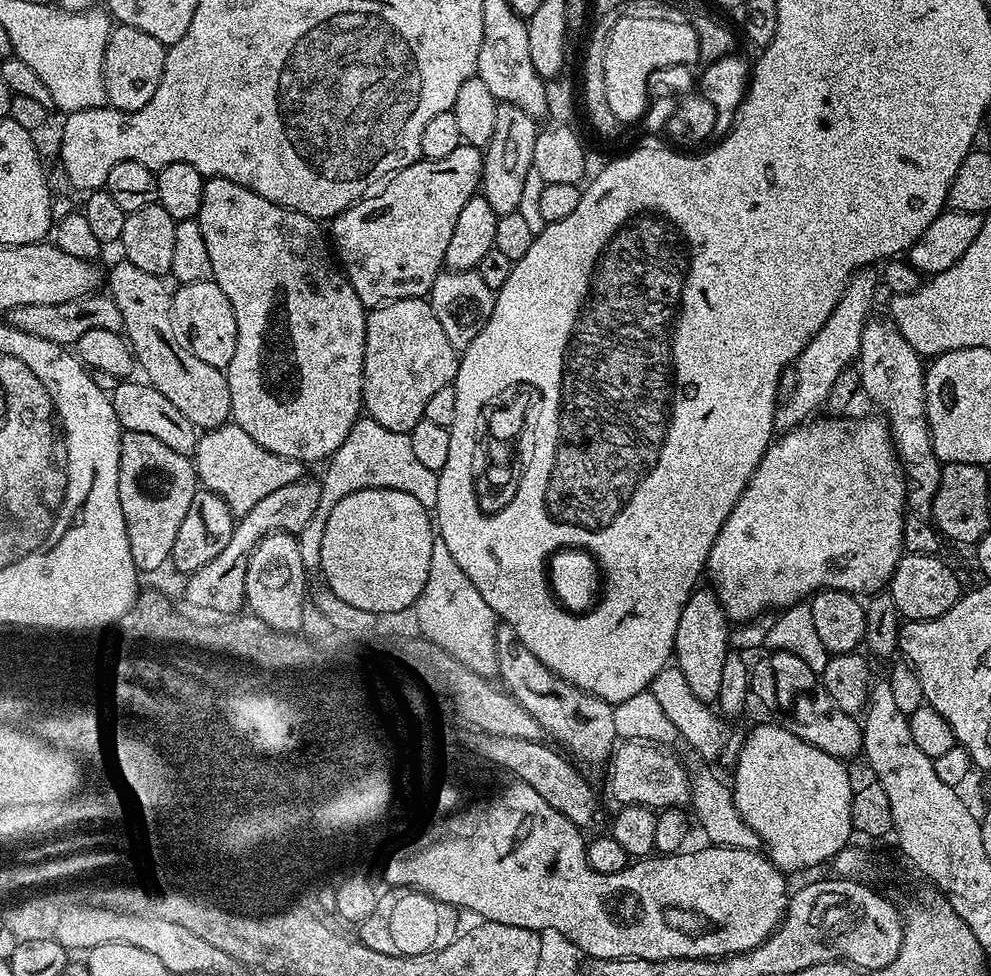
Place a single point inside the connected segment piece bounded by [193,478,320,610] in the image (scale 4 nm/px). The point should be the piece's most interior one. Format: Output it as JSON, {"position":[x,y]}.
{"position":[223,581]}

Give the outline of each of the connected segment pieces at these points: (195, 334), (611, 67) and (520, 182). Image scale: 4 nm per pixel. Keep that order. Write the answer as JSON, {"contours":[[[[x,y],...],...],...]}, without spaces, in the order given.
{"contours":[[[[189,279],[188,284],[178,287],[172,293],[172,313],[176,326],[184,334],[184,339],[191,346],[192,352],[202,362],[221,370],[227,369],[230,358],[234,358],[234,350],[238,346],[238,322],[234,318],[234,306],[230,306],[230,298],[222,294],[216,281]]],[[[621,21],[616,32],[611,34],[612,44],[606,50],[604,59],[604,81],[606,82],[606,102],[614,118],[620,120],[621,125],[628,126],[643,121],[645,112],[650,107],[650,93],[648,83],[650,76],[659,68],[678,66],[679,64],[695,65],[699,61],[698,36],[692,28],[680,27],[676,24],[659,24],[656,21]]],[[[498,103],[498,115],[494,122],[494,138],[490,138],[487,148],[482,152],[484,158],[482,195],[486,198],[486,202],[490,202],[490,210],[494,210],[497,217],[517,211],[524,200],[524,187],[528,184],[528,176],[533,175],[534,142],[538,131],[536,124],[538,124],[537,117],[531,116],[526,110],[512,104]]]]}

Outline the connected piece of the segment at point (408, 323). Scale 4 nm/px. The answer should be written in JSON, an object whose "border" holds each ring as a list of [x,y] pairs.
{"border":[[[424,298],[391,300],[388,304],[371,309],[366,316],[366,342],[364,343],[364,402],[363,411],[386,430],[411,432],[424,419],[426,402],[442,386],[452,384],[460,365],[458,350],[450,346],[438,318],[434,318],[432,305]]]}

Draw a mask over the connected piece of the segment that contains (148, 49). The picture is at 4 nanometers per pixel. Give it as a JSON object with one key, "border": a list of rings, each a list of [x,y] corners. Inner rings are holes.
{"border":[[[117,23],[112,29],[106,58],[104,59],[104,81],[108,104],[117,112],[137,112],[154,98],[154,90],[162,82],[164,53],[166,46],[150,34],[135,29],[134,26]]]}

